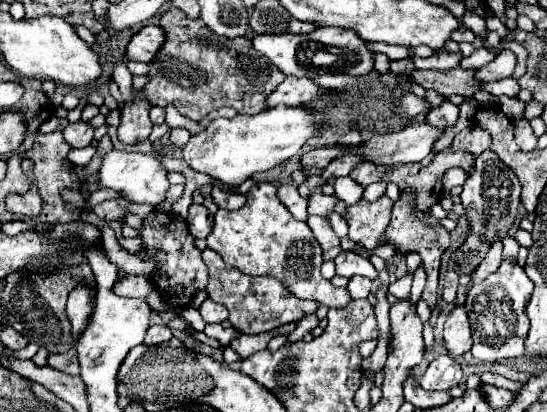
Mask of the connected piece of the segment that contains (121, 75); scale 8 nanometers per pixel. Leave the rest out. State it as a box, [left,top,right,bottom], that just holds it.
[112,63,132,105]

